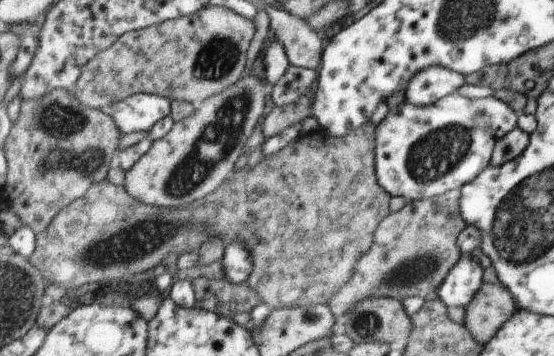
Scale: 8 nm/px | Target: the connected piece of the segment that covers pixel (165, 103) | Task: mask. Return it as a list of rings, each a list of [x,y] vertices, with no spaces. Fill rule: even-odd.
[[[139,93],[117,101],[108,109],[122,134],[151,130],[159,120],[171,114],[171,101],[163,95]]]

